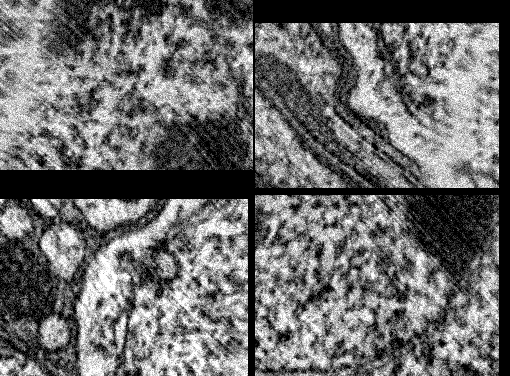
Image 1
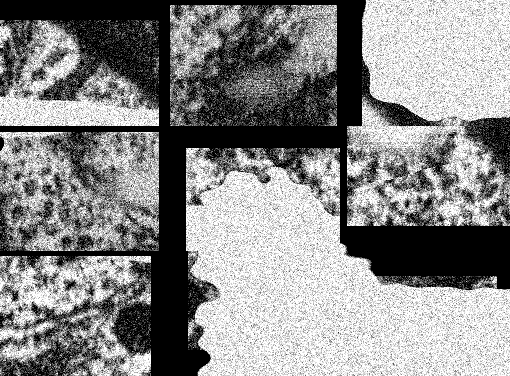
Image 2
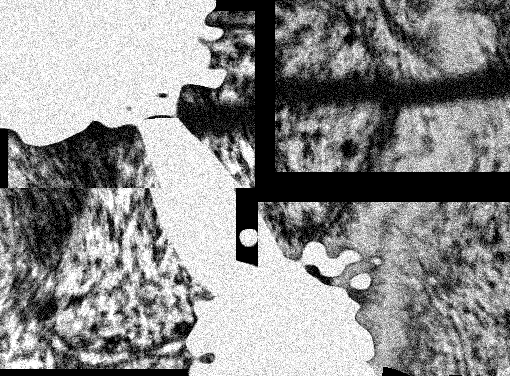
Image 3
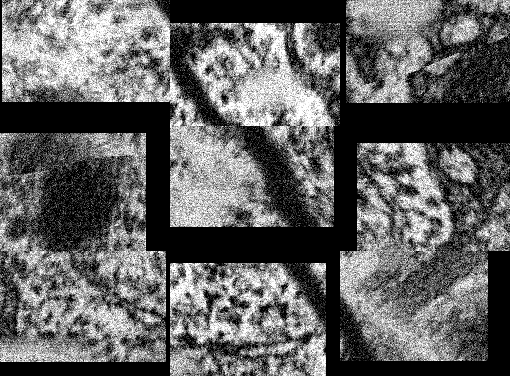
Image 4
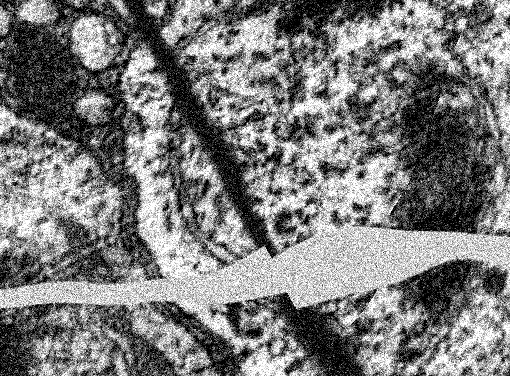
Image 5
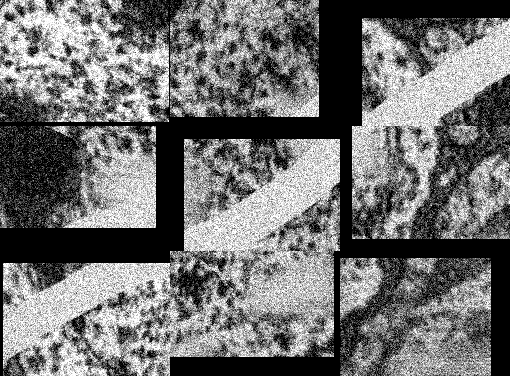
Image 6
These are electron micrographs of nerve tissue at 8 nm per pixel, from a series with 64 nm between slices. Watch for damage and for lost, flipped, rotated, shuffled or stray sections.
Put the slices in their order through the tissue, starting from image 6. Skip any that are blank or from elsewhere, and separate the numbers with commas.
6, 1, 4, 5, 3, 2

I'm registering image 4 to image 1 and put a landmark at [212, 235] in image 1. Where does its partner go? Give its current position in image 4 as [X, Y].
[241, 76]

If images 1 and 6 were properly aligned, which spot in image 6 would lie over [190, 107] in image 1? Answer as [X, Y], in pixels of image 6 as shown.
[21, 78]

